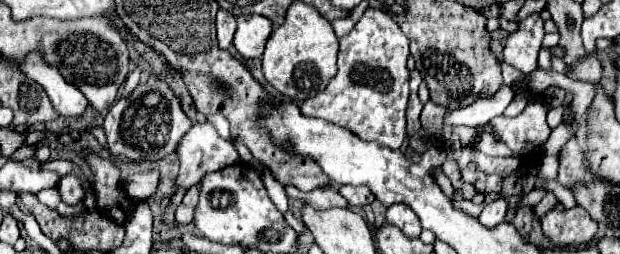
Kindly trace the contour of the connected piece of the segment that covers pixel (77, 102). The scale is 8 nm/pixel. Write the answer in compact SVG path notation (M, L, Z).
M30 54L20 70L28 74L28 78L36 80L48 94L52 106L62 116L82 116L88 108L86 96L72 84L68 84L56 68L50 68L38 54Z

